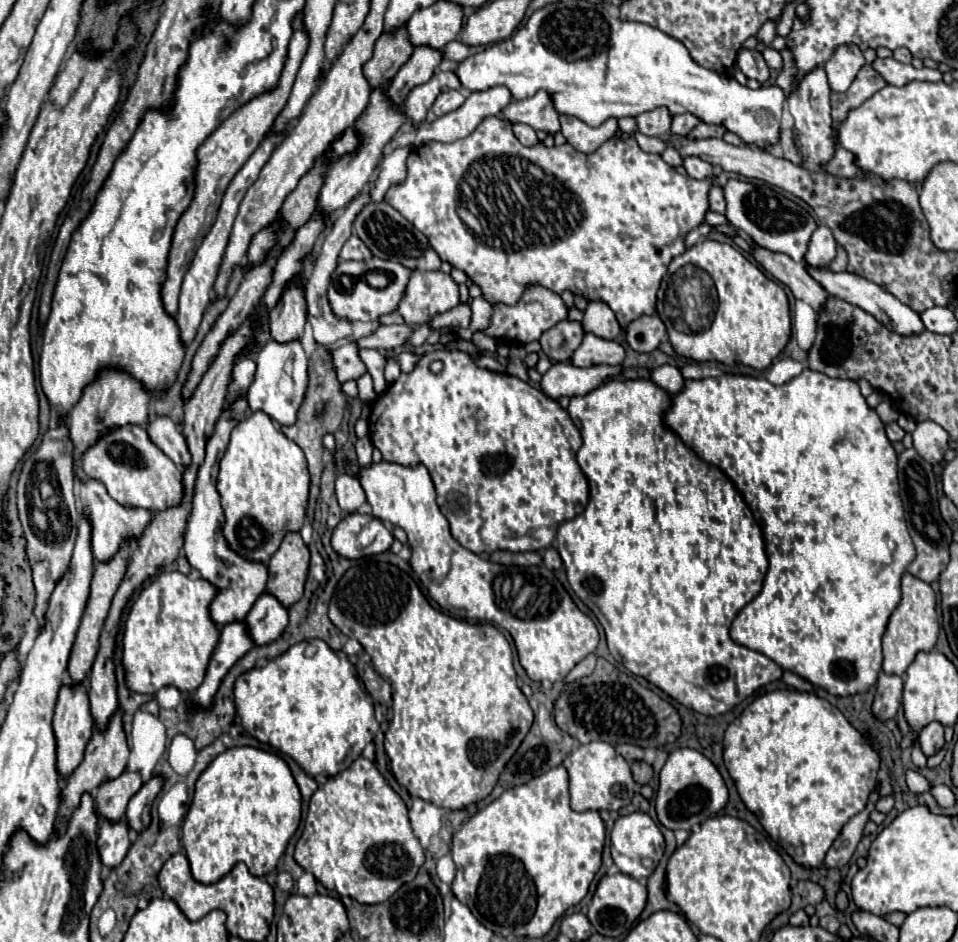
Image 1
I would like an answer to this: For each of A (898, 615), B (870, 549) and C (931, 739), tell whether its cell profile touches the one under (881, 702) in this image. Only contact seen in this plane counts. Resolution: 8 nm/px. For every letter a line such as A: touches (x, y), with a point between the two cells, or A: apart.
A: touches (892, 673)
B: touches (877, 679)
C: apart

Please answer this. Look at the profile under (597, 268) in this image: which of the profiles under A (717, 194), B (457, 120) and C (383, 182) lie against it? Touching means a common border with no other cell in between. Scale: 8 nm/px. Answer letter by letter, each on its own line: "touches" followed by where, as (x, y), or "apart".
A: touches (708, 196)
B: touches (456, 139)
C: touches (404, 177)

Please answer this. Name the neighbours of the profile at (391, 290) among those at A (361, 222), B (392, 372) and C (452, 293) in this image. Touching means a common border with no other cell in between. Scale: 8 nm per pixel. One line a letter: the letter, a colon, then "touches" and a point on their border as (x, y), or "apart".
A: touches (394, 261)
B: apart
C: touches (404, 291)

